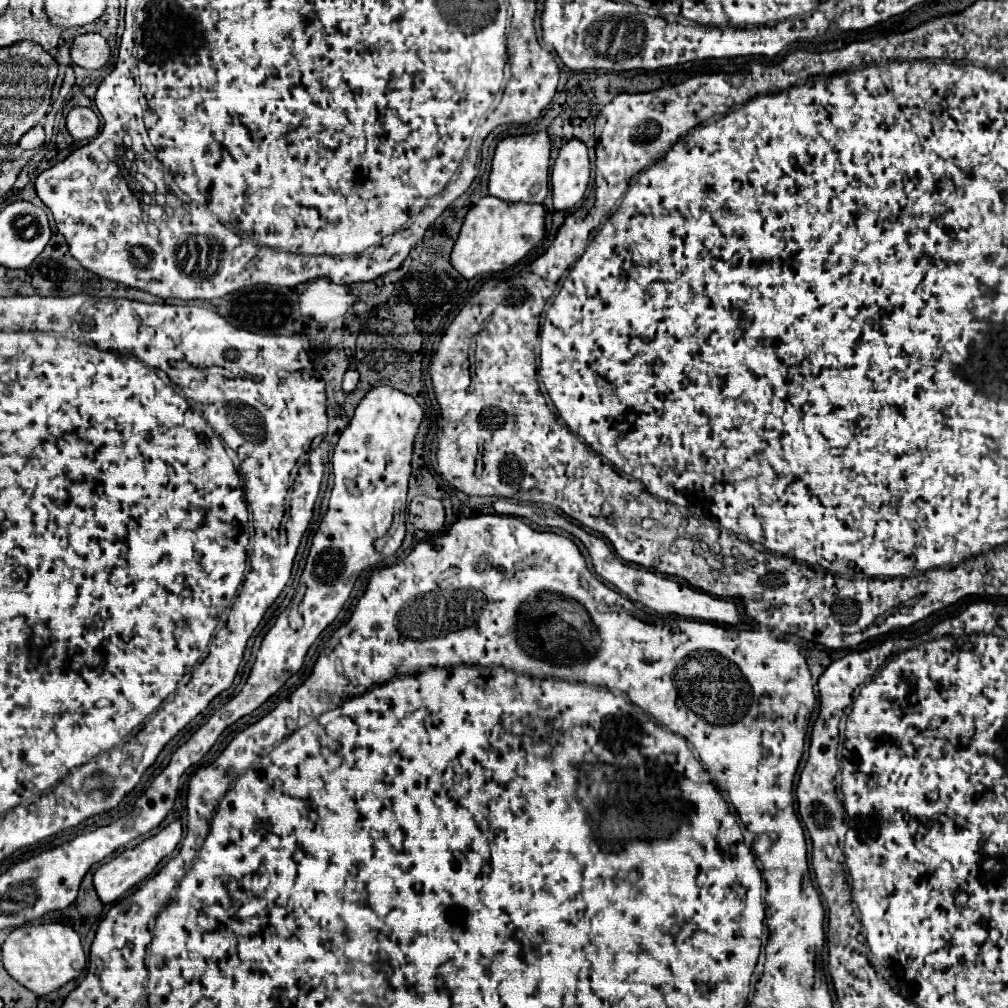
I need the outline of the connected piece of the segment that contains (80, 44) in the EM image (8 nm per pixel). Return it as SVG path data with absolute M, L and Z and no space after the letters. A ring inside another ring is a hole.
M82 34L74 40L70 56L72 62L78 66L88 70L98 70L110 60L108 42L100 34Z

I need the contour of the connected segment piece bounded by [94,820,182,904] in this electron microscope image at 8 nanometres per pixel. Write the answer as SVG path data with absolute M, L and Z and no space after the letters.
M174 820L172 824L168 824L166 828L162 828L158 834L154 834L148 840L144 840L142 844L138 844L136 848L124 850L116 858L104 862L94 872L94 888L96 888L98 896L100 896L100 900L104 904L112 904L118 898L122 898L122 892L128 892L130 888L138 886L144 878L148 878L152 874L152 870L158 866L158 862L162 858L170 856L176 850L176 846L180 844L180 840L182 840L182 824L180 824L180 820Z

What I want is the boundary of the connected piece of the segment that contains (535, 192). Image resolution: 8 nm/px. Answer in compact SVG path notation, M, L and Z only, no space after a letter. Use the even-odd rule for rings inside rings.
M548 132L502 138L494 150L488 192L506 202L544 202L544 198L548 196L550 148L552 146Z

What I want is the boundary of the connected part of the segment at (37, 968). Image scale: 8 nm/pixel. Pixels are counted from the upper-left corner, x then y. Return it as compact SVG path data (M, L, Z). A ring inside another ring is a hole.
M52 922L38 926L20 926L12 930L2 944L2 964L16 982L34 994L44 996L78 978L86 968L86 954L78 934L70 926Z

